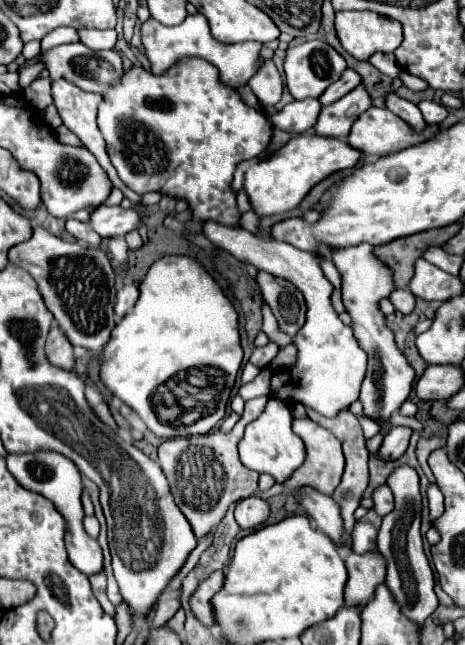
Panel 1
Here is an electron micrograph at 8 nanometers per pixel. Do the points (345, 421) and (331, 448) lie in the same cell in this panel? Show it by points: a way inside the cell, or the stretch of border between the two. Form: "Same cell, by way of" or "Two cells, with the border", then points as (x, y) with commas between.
Two cells, with the border (307, 417), (316, 422), (316, 424), (330, 430), (342, 443), (345, 456), (345, 470), (340, 485), (331, 496)

